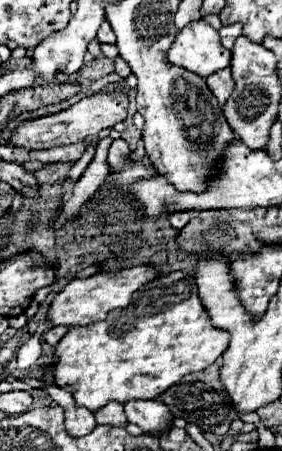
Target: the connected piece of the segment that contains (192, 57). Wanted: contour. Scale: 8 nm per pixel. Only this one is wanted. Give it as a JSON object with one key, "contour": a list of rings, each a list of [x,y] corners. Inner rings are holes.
{"contour":[[[196,20],[182,28],[168,52],[168,60],[202,78],[230,64],[230,50],[220,44],[220,36],[210,24]]]}

